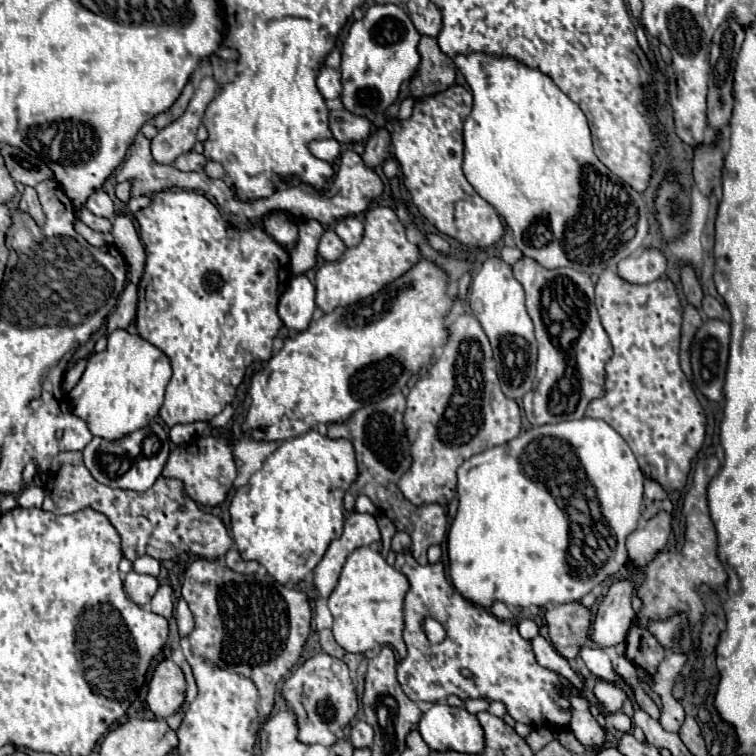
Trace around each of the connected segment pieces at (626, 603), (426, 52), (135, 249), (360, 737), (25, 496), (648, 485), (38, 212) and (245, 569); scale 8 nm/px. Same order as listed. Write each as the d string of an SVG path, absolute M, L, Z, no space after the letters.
M618 579L612 583L592 623L590 637L594 639L596 647L614 647L626 639L626 629L630 629L636 617L630 601L634 585L636 583L632 579Z
M432 37L420 39L418 51L422 55L422 61L416 69L416 75L410 79L410 95L412 97L424 97L424 95L436 95L444 89L448 89L456 79L456 67L450 57L446 57L438 43Z
M118 213L114 217L112 235L114 235L116 247L120 249L120 253L128 261L130 281L134 285L138 285L140 277L142 277L142 271L144 271L146 255L144 255L144 247L142 247L142 241L140 241L136 225L134 225L134 217L130 213Z
M356 721L350 729L350 741L354 747L370 747L374 739L374 731L366 721Z
M30 485L26 489L22 489L22 493L18 495L18 505L20 507L40 507L44 501L44 489Z
M647 479L644 483L644 496L649 499L660 500L667 498L667 493L658 483Z
M26 187L24 193L22 193L22 199L20 199L20 205L18 205L22 211L30 213L38 225L44 223L44 213L42 213L42 207L40 207L40 201L38 201L38 193L34 187Z
M236 545L230 547L230 551L228 551L226 557L224 557L224 563L226 563L230 569L238 571L238 573L256 573L256 569L260 567L256 561L246 561L246 559L242 559L240 553L238 553L238 549L236 549Z

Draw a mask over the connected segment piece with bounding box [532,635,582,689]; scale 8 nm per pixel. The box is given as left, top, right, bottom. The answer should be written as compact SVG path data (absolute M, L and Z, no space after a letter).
M534 637L532 639L532 647L534 647L534 655L536 655L536 661L542 665L542 667L546 667L546 669L552 669L552 671L556 671L558 675L562 675L562 677L566 677L574 687L582 687L582 679L572 671L572 667L570 667L570 663L544 639L544 637Z

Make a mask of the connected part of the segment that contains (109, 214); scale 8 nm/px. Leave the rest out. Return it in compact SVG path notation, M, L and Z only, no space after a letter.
M100 189L100 191L94 191L88 201L86 201L86 207L98 215L98 217L106 217L106 219L112 219L114 217L114 203L112 199Z

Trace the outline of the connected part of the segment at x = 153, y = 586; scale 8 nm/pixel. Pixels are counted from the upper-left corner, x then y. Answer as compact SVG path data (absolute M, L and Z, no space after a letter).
M130 571L124 577L124 591L128 599L134 601L136 605L148 605L156 589L158 589L158 581L152 575L140 575L136 571Z

